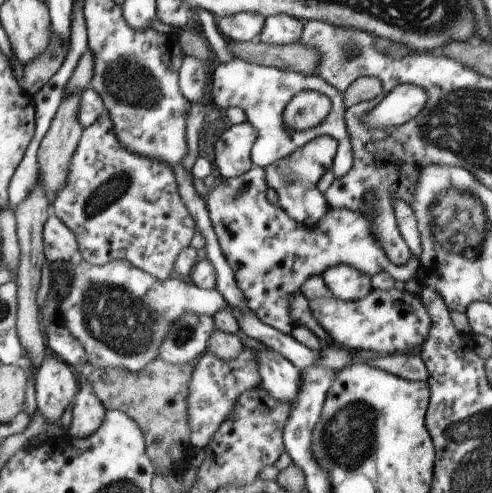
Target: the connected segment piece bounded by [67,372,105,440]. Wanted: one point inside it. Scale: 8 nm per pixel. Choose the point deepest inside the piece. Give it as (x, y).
(87, 413)

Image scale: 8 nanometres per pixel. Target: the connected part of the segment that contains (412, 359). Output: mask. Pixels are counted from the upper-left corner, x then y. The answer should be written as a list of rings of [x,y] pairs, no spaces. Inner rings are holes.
[[[407,354],[407,356],[385,356],[385,358],[371,358],[371,366],[381,368],[393,376],[399,376],[407,382],[427,382],[429,372],[421,356],[417,354]]]

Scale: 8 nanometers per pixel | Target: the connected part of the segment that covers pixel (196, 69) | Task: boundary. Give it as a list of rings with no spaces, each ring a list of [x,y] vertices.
[[[185,56],[179,68],[179,92],[189,100],[189,104],[201,102],[205,88],[205,68],[201,60]]]

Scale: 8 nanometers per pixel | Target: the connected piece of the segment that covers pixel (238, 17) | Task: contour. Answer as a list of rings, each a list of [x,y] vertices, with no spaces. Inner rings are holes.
[[[239,12],[233,16],[225,16],[221,20],[219,18],[215,20],[219,34],[229,42],[259,40],[257,36],[261,34],[263,24],[265,24],[265,18],[259,14],[251,14],[251,12]]]

